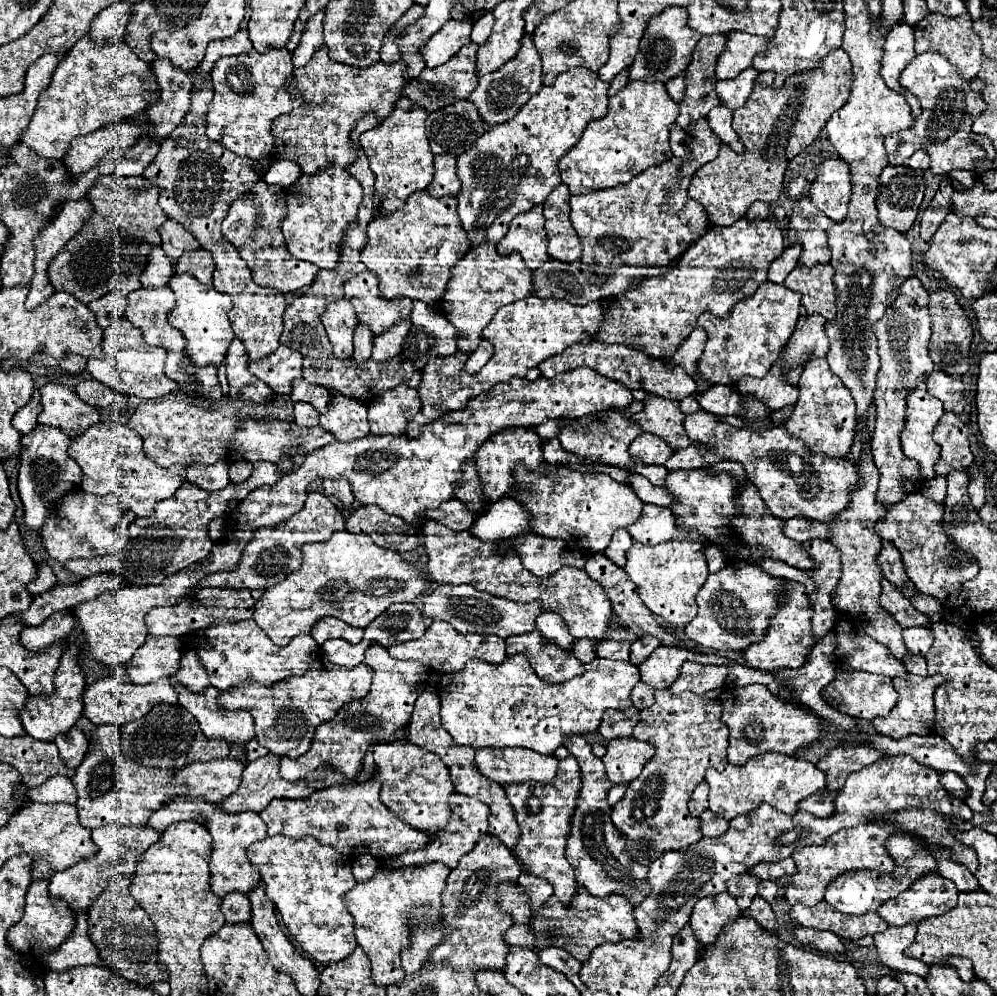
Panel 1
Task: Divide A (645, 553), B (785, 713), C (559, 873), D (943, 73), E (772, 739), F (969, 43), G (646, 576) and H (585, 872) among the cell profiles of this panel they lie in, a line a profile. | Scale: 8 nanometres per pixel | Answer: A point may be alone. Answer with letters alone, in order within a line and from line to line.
A G
B E
C
D
F
H

